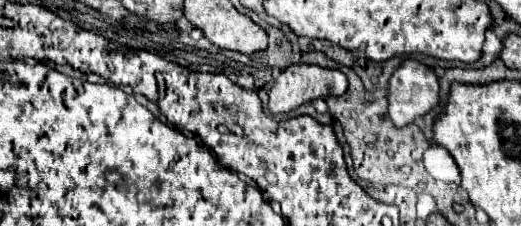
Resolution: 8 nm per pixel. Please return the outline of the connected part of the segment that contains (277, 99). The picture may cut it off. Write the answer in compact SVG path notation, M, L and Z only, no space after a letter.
M308 64L288 66L286 70L282 70L282 74L276 78L270 90L268 110L272 114L288 114L306 102L312 102L316 98L326 98L326 96L342 96L346 90L348 90L348 78L340 70L328 70L320 66L308 66Z

